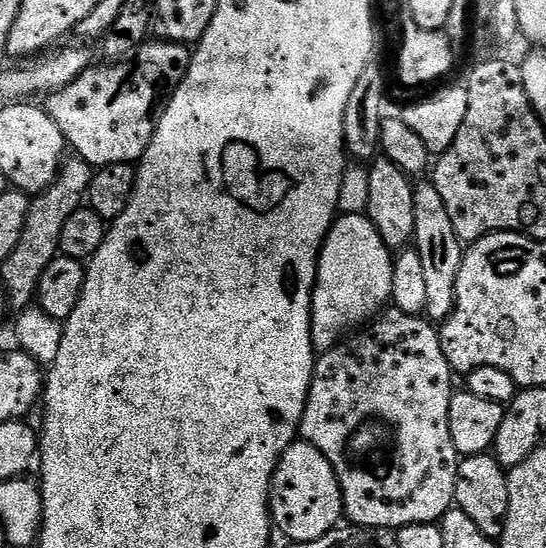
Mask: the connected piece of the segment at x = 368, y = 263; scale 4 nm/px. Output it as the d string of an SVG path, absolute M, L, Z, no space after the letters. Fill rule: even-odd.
M348 211L332 222L332 229L324 239L324 248L320 250L320 263L316 266L316 288L312 290L312 348L317 354L330 352L353 331L371 322L391 302L393 260L393 250L386 247L382 235L378 235L368 216Z

